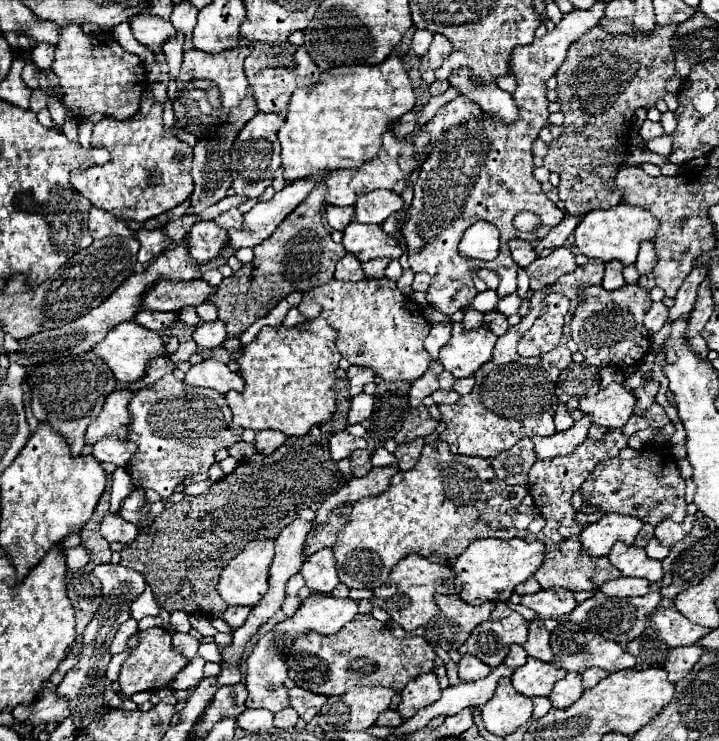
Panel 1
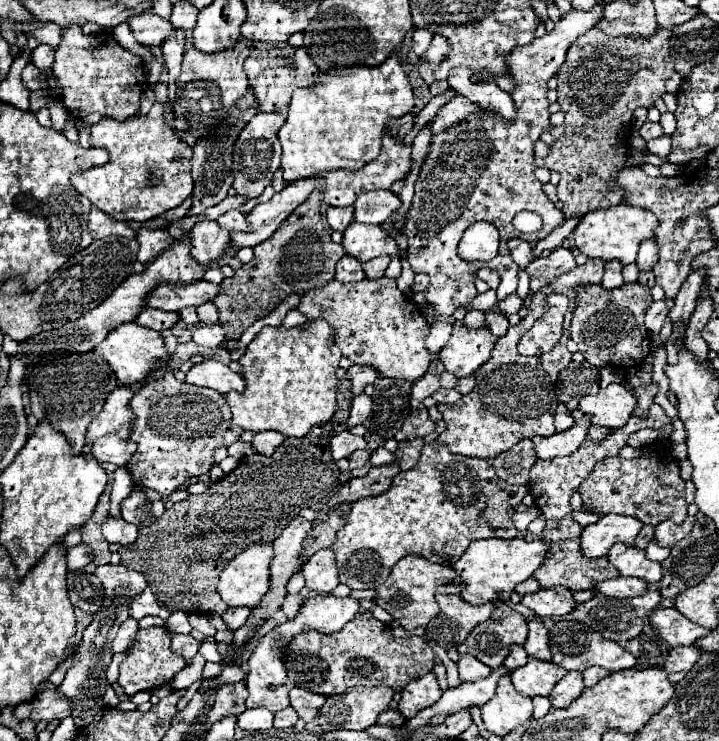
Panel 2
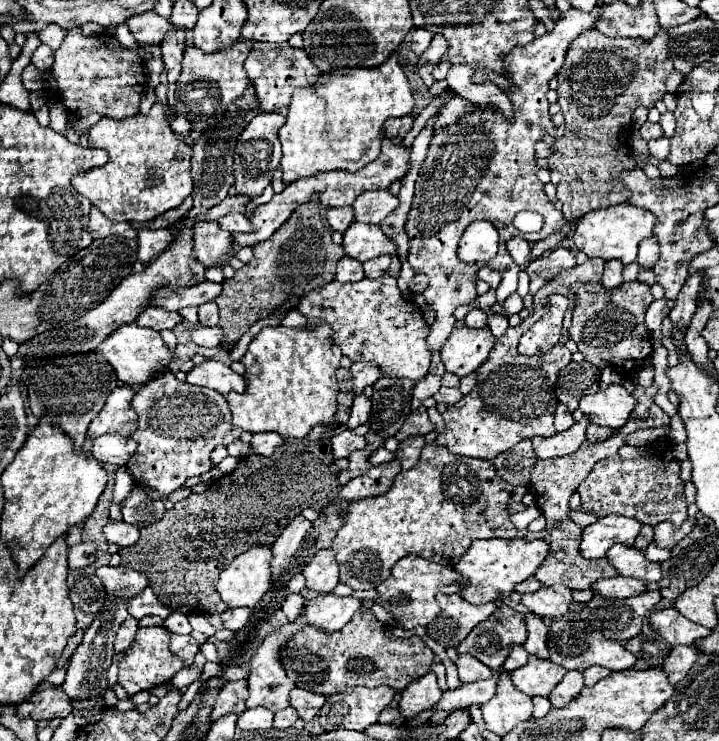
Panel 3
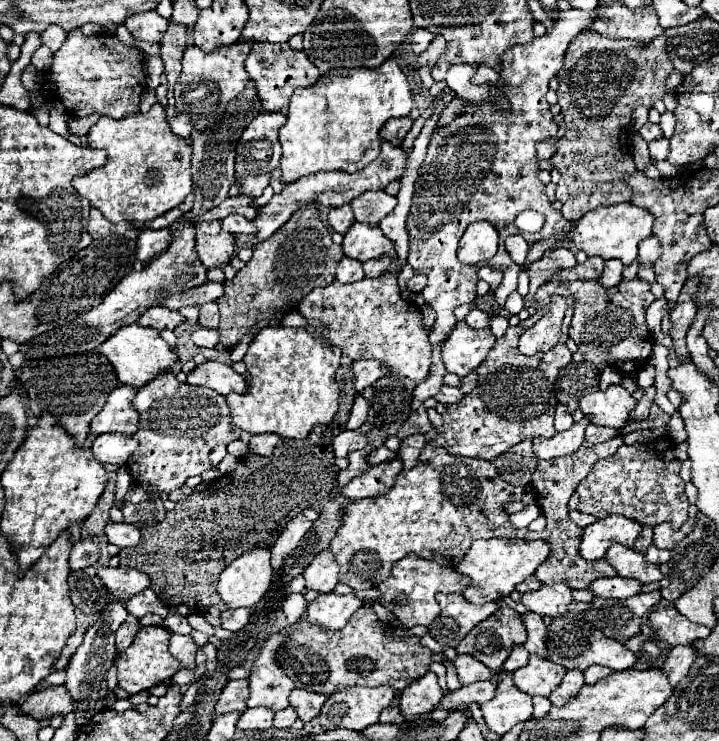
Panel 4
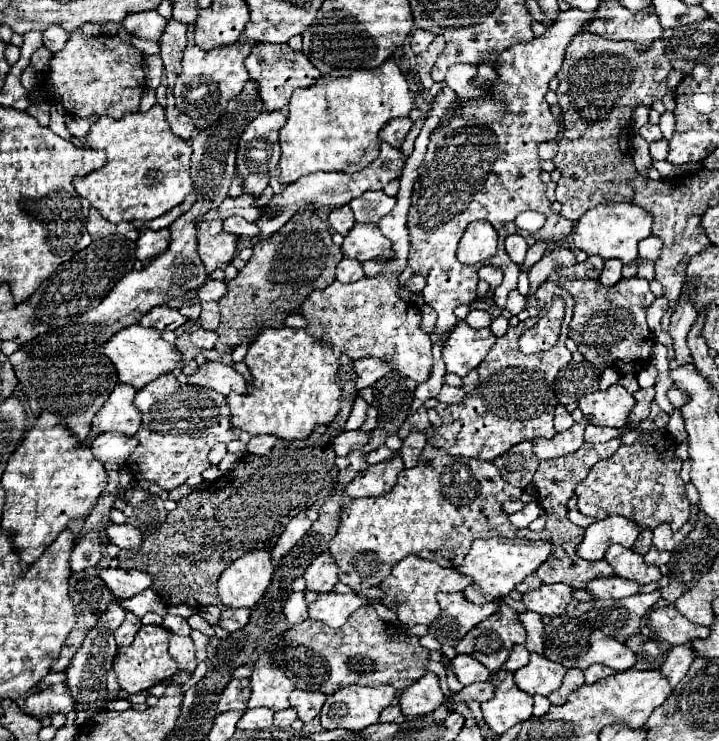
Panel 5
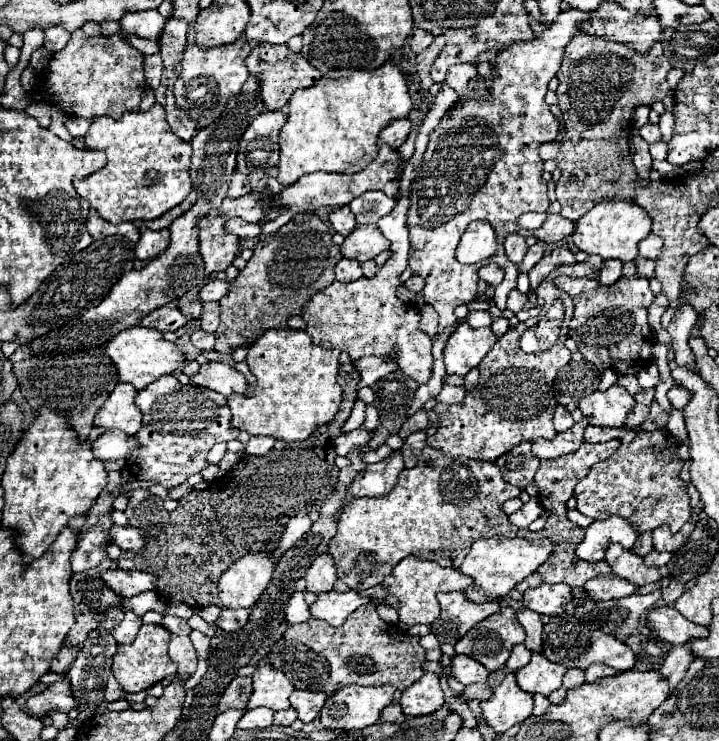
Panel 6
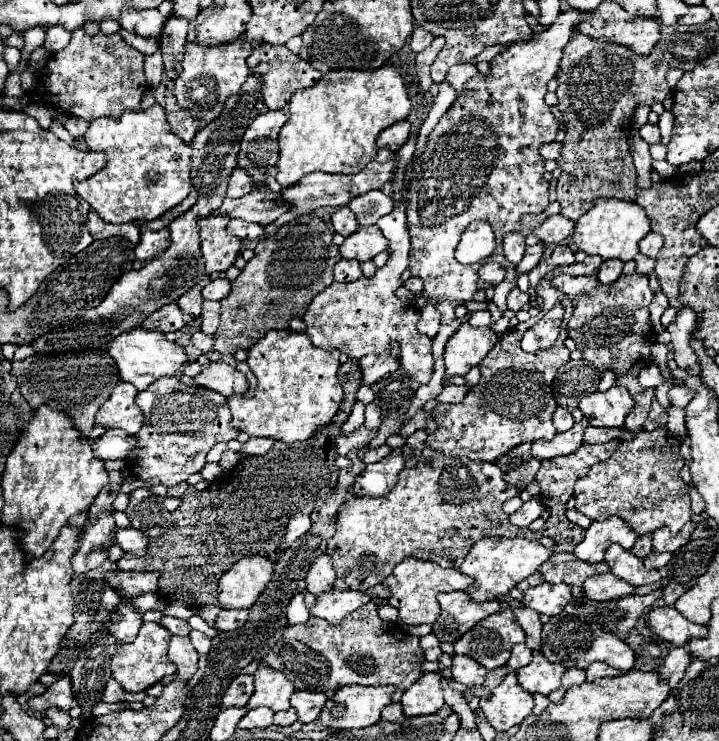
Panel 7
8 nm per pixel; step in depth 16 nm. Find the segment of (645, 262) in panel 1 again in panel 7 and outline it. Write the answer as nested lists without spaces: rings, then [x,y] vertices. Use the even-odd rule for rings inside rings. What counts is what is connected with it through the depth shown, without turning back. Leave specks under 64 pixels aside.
[[[650,232],[646,238],[640,240],[640,254],[648,256],[648,258],[656,258],[660,248],[662,248],[662,238],[658,234]]]

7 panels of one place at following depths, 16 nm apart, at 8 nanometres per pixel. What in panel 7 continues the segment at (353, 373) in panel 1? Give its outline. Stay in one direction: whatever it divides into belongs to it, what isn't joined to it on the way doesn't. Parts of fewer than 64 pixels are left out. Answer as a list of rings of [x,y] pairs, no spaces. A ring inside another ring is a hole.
[[[394,346],[390,354],[380,354],[380,356],[364,356],[358,360],[358,368],[362,374],[362,382],[360,386],[372,386],[374,382],[378,382],[382,376],[386,376],[388,372],[396,370],[396,354],[398,348]]]

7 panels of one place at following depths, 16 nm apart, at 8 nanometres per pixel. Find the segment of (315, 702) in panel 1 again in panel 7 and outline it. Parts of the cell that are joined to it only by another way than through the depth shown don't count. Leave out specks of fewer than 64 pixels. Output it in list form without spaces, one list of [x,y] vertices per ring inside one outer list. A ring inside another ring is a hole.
[[[296,690],[290,698],[292,706],[296,708],[298,712],[298,720],[300,722],[312,722],[318,718],[320,710],[324,708],[324,702],[326,702],[326,694],[324,692],[306,692],[306,690]]]

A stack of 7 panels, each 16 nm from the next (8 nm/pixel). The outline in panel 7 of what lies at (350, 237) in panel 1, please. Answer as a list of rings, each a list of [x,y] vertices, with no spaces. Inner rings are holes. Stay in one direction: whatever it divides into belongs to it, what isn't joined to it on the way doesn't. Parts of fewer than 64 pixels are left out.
[[[360,226],[352,236],[344,240],[344,244],[340,246],[340,254],[348,260],[366,262],[376,254],[388,250],[388,244],[390,242],[384,238],[378,226]]]

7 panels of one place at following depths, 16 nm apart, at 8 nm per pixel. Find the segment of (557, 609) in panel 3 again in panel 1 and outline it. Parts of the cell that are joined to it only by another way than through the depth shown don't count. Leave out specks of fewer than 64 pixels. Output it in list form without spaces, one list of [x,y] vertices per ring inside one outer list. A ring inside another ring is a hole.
[[[540,590],[536,594],[526,594],[522,596],[522,604],[532,608],[540,618],[562,618],[576,608],[576,600],[570,590]]]

